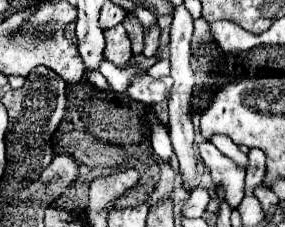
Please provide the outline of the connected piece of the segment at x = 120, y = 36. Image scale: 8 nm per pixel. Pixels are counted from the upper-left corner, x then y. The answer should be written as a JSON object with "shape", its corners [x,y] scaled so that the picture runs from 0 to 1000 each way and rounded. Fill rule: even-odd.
{"shape":[[[418,106],[389,132],[368,132],[368,176],[375,176],[368,256],[382,273],[396,273],[404,291],[432,291],[460,264],[460,194],[453,194],[453,167],[439,159],[432,106]]]}

